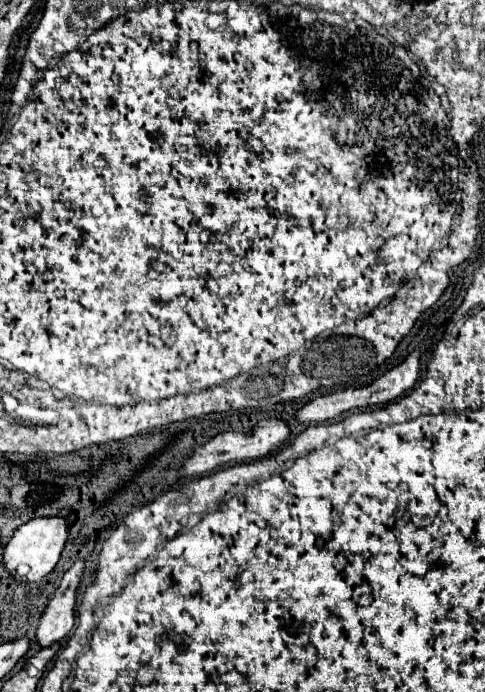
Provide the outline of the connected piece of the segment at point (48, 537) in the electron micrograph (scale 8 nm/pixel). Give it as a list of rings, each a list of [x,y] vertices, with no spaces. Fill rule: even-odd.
[[[36,517],[14,531],[14,537],[4,547],[4,555],[2,555],[4,565],[20,581],[24,579],[32,583],[40,581],[44,575],[48,575],[56,567],[68,537],[70,537],[70,523],[64,517]]]

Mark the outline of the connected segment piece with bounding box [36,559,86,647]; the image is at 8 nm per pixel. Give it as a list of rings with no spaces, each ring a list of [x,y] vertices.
[[[76,561],[66,573],[56,589],[54,597],[50,599],[46,611],[42,613],[36,639],[42,647],[48,647],[60,639],[64,639],[70,629],[74,627],[74,609],[76,609],[76,595],[78,587],[84,575],[84,565],[86,561]]]

